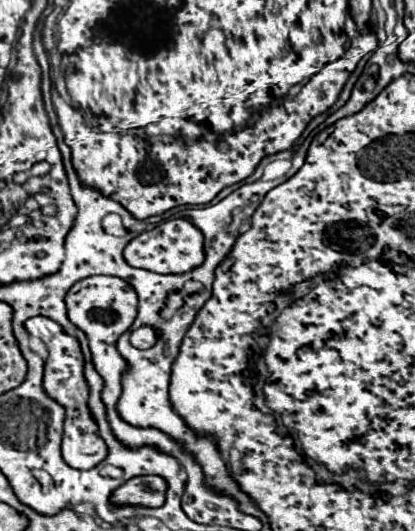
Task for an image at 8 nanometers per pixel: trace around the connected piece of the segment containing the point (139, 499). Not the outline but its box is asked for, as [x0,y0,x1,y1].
[112,475,168,507]

